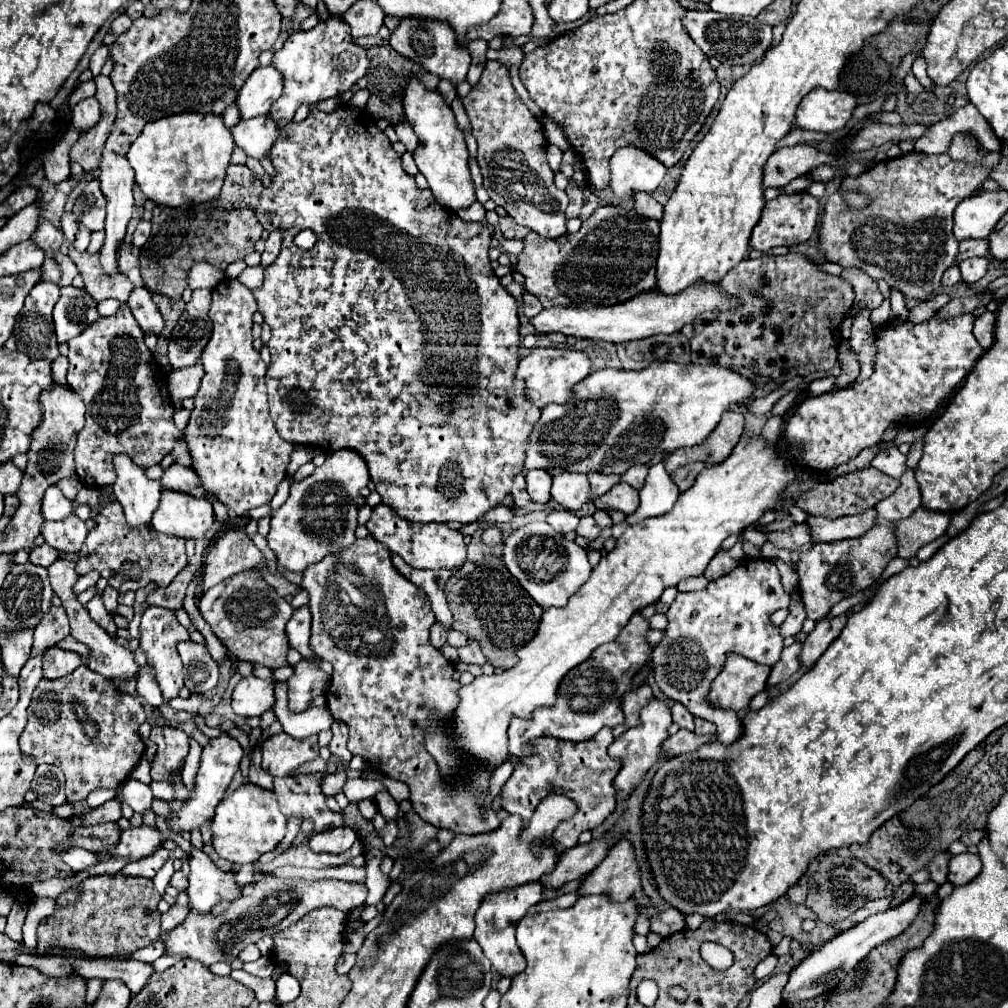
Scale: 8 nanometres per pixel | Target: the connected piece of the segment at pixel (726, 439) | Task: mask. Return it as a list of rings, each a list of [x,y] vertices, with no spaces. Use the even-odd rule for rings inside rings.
[[[726,411],[720,419],[720,425],[716,425],[716,429],[700,445],[688,449],[676,449],[668,453],[668,457],[662,463],[670,473],[676,467],[682,467],[692,461],[720,463],[732,453],[742,433],[744,433],[744,415],[740,411]]]

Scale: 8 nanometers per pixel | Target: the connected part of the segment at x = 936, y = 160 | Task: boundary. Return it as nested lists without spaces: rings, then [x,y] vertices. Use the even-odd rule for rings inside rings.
[[[986,151],[982,163],[964,163],[948,155],[928,155],[928,153],[906,153],[896,159],[880,161],[856,177],[846,177],[840,189],[828,197],[824,215],[818,229],[818,251],[830,261],[844,269],[862,269],[870,279],[884,279],[892,289],[898,289],[908,299],[924,301],[938,291],[942,273],[956,261],[958,241],[952,237],[952,213],[956,205],[974,195],[986,179],[990,179],[996,161],[1000,161],[998,151]],[[846,191],[862,191],[872,197],[872,203],[864,209],[848,209],[842,195]]]

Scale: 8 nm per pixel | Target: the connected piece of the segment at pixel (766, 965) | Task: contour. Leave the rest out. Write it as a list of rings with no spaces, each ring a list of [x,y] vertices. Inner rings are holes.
[[[770,953],[764,961],[760,961],[760,963],[756,965],[756,971],[754,971],[756,977],[758,977],[758,979],[764,979],[766,975],[770,975],[770,973],[774,971],[774,967],[776,967],[776,959],[778,959],[778,957],[776,957],[774,953]]]

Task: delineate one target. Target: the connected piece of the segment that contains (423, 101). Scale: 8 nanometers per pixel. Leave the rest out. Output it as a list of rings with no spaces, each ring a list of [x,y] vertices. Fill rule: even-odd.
[[[416,77],[408,79],[402,105],[408,121],[412,123],[418,135],[418,147],[412,151],[412,157],[420,173],[428,179],[436,201],[450,211],[472,205],[476,197],[474,197],[474,183],[470,179],[470,169],[468,169],[468,149],[464,143],[464,135],[458,129],[454,111],[446,105],[444,97],[436,89],[434,91],[426,89],[426,85]]]

